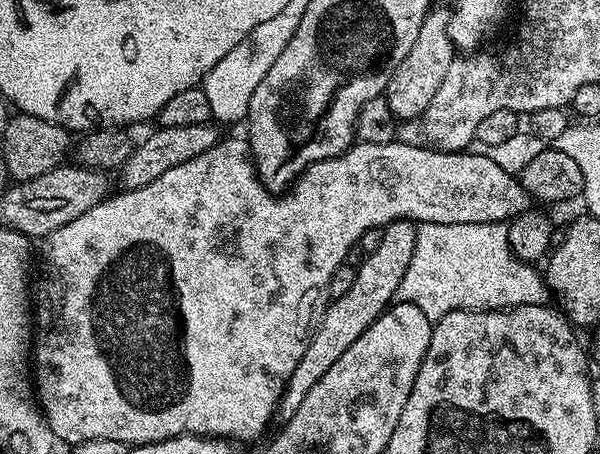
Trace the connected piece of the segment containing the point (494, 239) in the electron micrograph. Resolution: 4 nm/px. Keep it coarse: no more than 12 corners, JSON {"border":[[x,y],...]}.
{"border":[[505,223],[416,228],[399,301],[451,310],[549,301]]}

